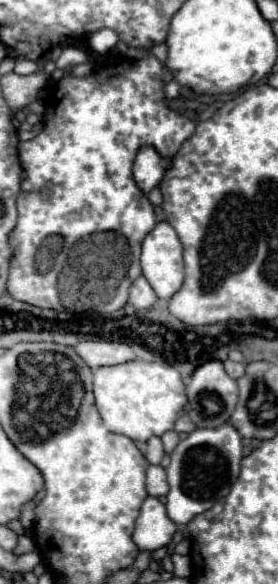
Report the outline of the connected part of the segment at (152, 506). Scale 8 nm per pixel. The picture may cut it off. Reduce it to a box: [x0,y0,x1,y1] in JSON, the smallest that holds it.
[132,497,176,551]

